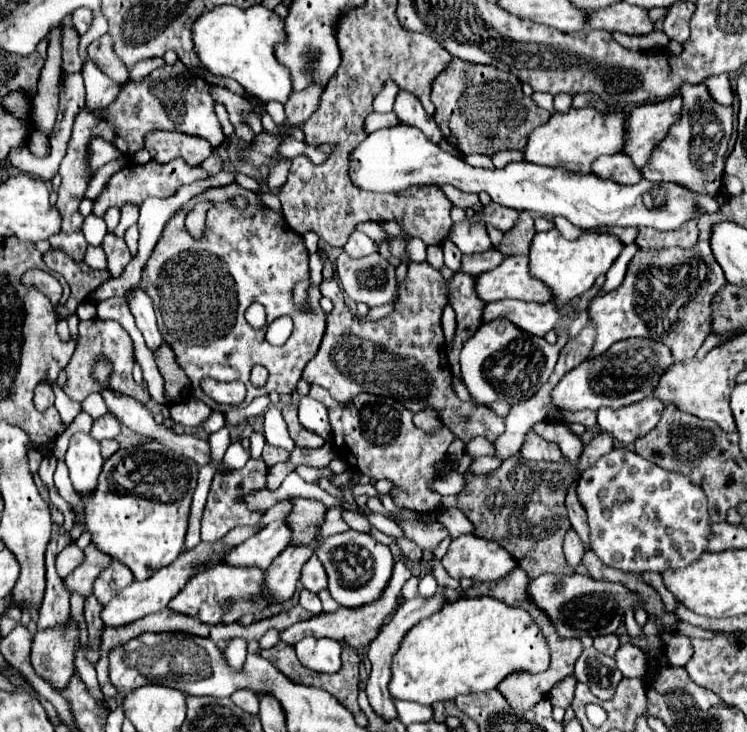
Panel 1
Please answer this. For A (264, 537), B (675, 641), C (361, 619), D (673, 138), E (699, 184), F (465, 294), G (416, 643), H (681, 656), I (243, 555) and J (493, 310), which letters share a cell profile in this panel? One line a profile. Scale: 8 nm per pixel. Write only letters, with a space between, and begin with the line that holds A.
A I
B H
C
D E
F
G
J

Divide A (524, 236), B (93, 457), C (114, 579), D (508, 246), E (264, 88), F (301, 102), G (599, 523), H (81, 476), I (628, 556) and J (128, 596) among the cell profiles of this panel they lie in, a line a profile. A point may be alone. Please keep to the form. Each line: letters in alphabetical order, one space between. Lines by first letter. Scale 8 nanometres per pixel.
A D
B H
C
E
F
G I
J

